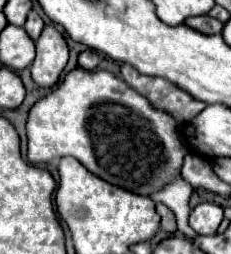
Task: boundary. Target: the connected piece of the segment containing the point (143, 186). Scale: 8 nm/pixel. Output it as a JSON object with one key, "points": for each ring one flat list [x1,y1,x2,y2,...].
{"points":[[101,69,69,71,49,95,33,103,27,119,27,159,31,163,71,155,97,177,139,195,151,195,171,181,181,171,185,153,179,123,155,109,125,81]]}

